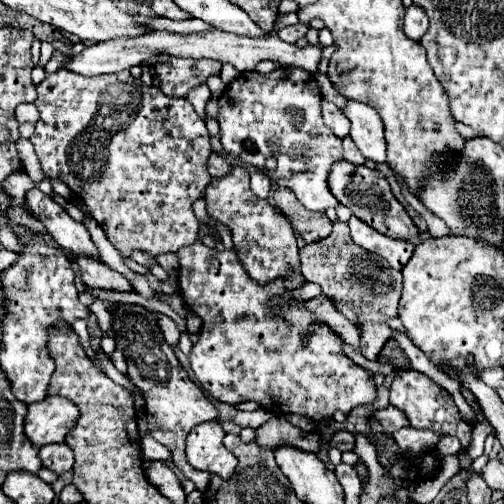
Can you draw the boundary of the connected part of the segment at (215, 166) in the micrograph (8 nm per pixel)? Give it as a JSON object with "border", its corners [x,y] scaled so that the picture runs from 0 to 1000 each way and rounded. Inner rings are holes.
{"border":[[[421,302],[417,313],[413,313],[413,341],[417,341],[417,349],[437,353],[437,349],[444,349],[444,345],[456,341],[456,325],[452,325],[452,317],[444,310]]]}

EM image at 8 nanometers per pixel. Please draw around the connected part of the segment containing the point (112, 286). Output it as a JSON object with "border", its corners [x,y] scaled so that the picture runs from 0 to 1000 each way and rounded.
{"border":[[[167,508],[151,512],[151,524],[159,532],[159,552],[175,571],[202,571],[234,579],[258,579],[262,567],[246,548],[234,548],[234,540],[218,536],[212,524],[175,516]]]}

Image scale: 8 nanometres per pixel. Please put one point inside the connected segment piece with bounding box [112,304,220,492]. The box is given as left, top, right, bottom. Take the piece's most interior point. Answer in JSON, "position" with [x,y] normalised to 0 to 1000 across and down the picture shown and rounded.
{"position":[345,802]}

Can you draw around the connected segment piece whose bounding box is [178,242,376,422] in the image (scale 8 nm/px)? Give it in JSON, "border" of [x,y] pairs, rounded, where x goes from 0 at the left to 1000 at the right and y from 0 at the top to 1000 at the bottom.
{"border":[[[389,480],[381,488],[365,488],[357,492],[353,500],[353,512],[357,512],[357,536],[353,536],[353,560],[357,560],[357,575],[361,575],[361,591],[369,599],[369,607],[401,631],[401,655],[397,655],[397,671],[393,679],[381,687],[381,698],[377,698],[377,730],[381,738],[389,742],[393,758],[401,762],[401,770],[425,786],[425,794],[433,798],[448,798],[448,802],[476,802],[484,794],[504,794],[512,798],[524,813],[540,817],[540,821],[595,821],[595,825],[607,825],[607,829],[619,829],[627,837],[639,837],[647,829],[659,829],[663,817],[679,817],[679,821],[694,821],[698,810],[714,806],[714,802],[734,802],[746,794],[746,762],[742,762],[742,750],[714,726],[706,726],[683,698],[679,698],[679,675],[675,667],[663,667],[663,659],[655,651],[643,651],[639,643],[623,643],[619,639],[619,627],[615,619],[603,611],[599,599],[567,599],[571,607],[571,619],[563,623],[563,631],[544,631],[540,627],[540,591],[556,587],[556,583],[567,583],[563,571],[556,571],[556,579],[532,579],[532,571],[516,571],[516,563],[500,563],[500,556],[492,556],[492,544],[484,540],[484,532],[476,532],[476,520],[468,516],[468,500],[460,496],[440,496],[440,500],[429,500],[429,492],[413,492],[405,488],[401,480]]]}

